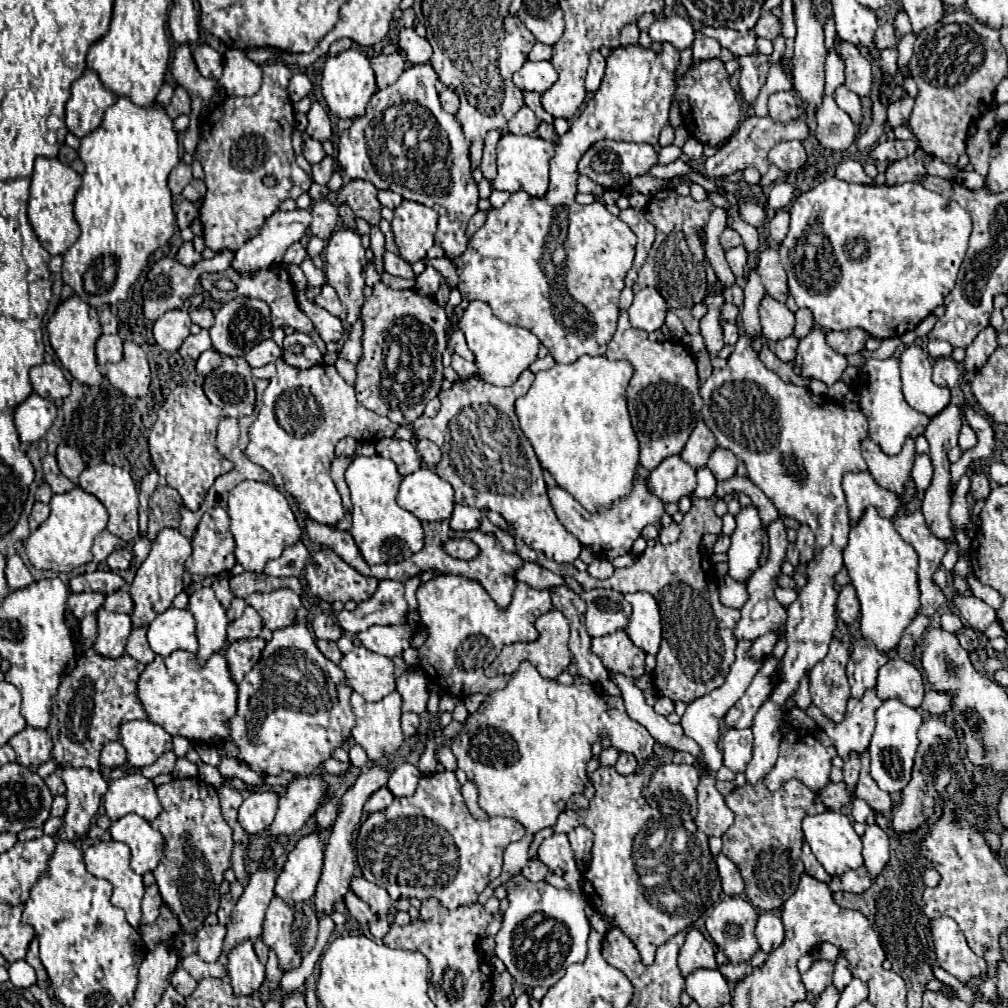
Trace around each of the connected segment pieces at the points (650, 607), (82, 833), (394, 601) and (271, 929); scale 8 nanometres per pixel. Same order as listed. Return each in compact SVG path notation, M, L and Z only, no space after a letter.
M632 593L624 595L624 598L632 605L632 615L626 633L630 635L632 643L638 645L642 651L656 655L662 639L662 625L656 599L648 593Z
M60 767L58 775L66 785L68 799L68 809L62 817L62 827L58 829L58 839L78 841L88 835L108 783L98 771L92 769Z
M380 581L376 593L360 603L356 611L340 611L338 623L348 633L360 633L372 625L406 623L406 613L408 603L404 599L404 585L400 581Z
M274 897L266 909L264 917L264 929L262 929L262 939L268 947L272 947L278 955L280 969L290 971L300 965L302 955L308 955L310 949L314 947L318 933L318 919L310 903L284 903L280 897Z

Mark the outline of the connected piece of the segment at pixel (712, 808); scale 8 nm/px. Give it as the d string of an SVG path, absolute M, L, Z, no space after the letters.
M706 769L700 775L698 783L698 815L696 825L700 831L710 835L722 835L734 823L734 813L728 809L724 795L716 789L714 771Z

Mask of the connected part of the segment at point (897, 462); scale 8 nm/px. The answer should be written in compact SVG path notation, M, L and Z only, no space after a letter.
M870 437L862 439L860 443L862 455L868 463L868 471L872 477L886 489L902 495L904 483L910 479L910 471L914 465L914 439L906 439L900 455L884 455L880 445L874 443Z

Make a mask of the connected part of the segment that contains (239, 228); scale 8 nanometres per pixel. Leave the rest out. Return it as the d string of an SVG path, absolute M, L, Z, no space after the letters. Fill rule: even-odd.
M266 63L262 65L264 81L256 95L252 97L226 97L224 107L218 107L200 129L200 141L192 157L202 163L206 173L206 197L200 207L200 221L204 229L206 247L212 251L222 249L240 249L248 239L256 237L262 223L278 209L284 199L298 199L312 185L312 179L306 171L296 165L292 149L292 129L294 129L294 107L288 97L288 81L292 71L284 63ZM264 177L274 177L276 185L264 185Z

